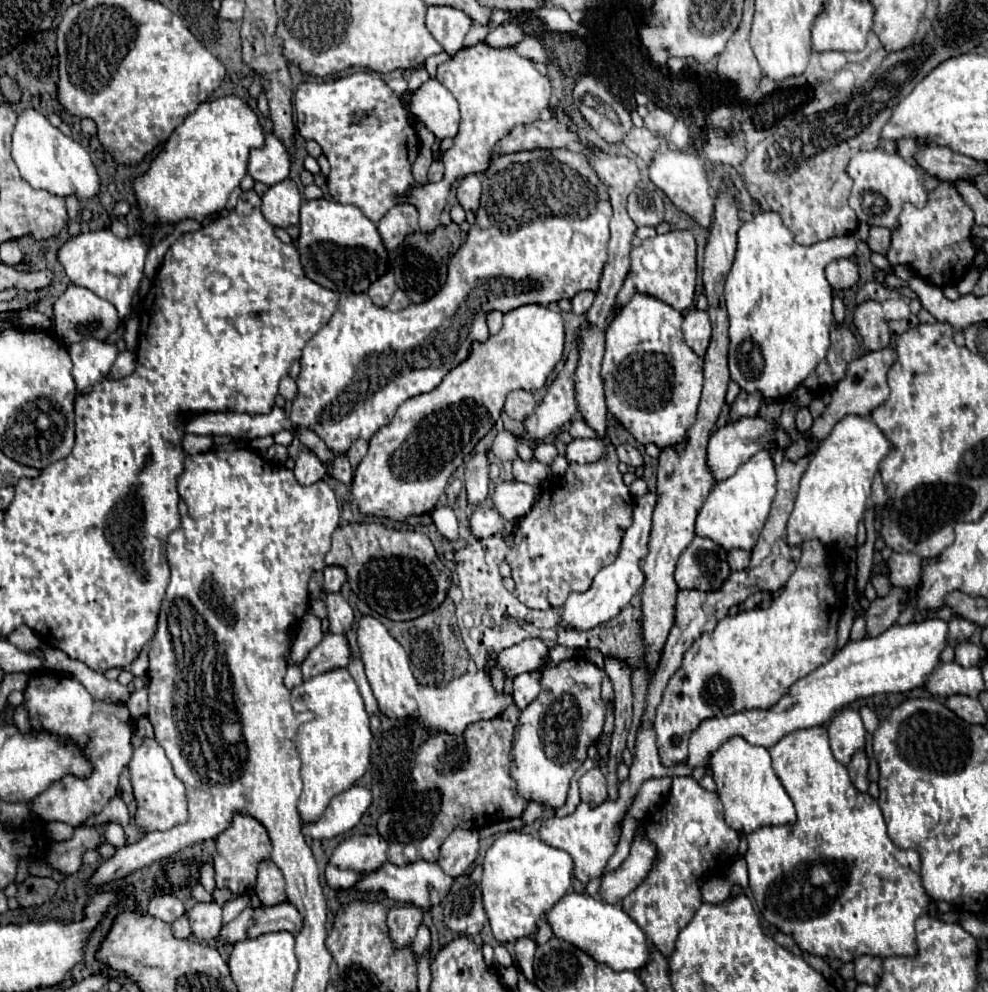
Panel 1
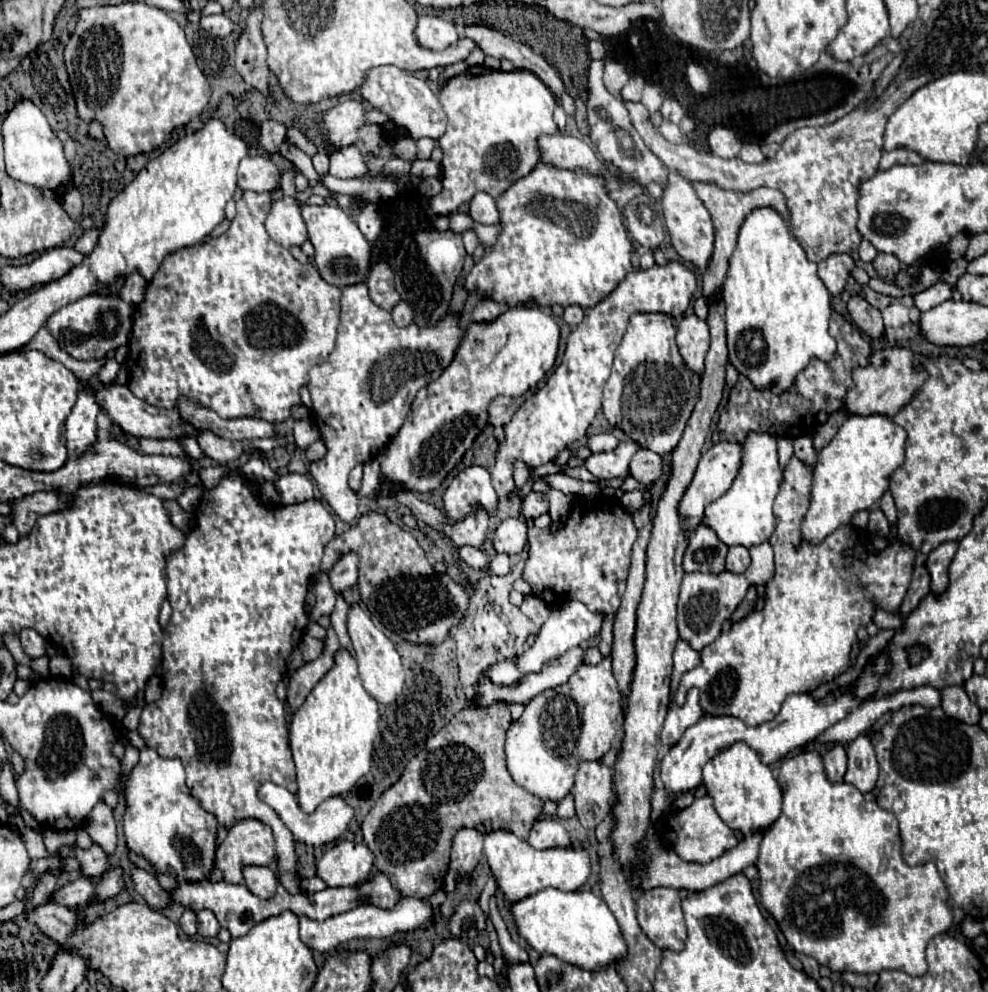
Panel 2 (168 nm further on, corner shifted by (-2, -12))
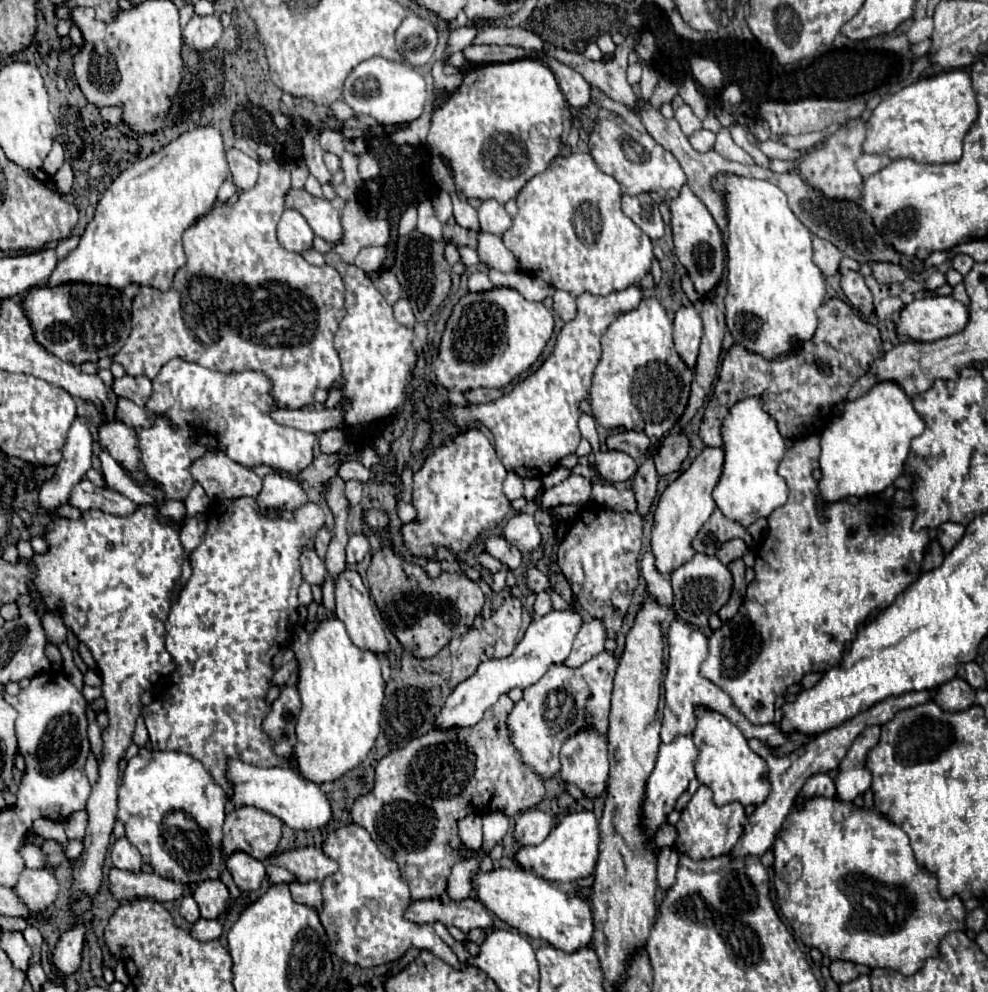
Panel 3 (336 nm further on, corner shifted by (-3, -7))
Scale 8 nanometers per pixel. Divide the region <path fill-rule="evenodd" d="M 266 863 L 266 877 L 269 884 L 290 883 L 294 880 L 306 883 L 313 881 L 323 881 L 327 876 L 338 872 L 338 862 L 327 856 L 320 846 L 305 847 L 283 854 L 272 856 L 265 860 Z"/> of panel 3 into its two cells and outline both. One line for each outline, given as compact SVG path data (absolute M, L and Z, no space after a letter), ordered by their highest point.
M320 846L305 847L265 860L266 865L274 864L288 869L295 875L295 880L306 883L323 881L327 876L338 872L338 862L327 856Z
M274 864L266 866L266 877L269 884L290 883L295 880L295 875L292 872Z

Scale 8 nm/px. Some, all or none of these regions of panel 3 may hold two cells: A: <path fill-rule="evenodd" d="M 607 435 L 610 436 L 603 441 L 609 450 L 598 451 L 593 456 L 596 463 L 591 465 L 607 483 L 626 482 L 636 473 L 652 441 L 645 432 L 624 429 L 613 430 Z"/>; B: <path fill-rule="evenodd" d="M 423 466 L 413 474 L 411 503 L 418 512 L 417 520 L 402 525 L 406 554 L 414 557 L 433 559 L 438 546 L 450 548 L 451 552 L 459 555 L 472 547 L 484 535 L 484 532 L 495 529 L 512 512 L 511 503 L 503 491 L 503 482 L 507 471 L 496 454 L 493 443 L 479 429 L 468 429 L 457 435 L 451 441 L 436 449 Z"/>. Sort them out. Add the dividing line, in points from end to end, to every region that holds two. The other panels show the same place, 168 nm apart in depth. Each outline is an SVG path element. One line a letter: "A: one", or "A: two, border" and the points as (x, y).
A: two, border (609, 449), (625, 451), (638, 461)
B: one

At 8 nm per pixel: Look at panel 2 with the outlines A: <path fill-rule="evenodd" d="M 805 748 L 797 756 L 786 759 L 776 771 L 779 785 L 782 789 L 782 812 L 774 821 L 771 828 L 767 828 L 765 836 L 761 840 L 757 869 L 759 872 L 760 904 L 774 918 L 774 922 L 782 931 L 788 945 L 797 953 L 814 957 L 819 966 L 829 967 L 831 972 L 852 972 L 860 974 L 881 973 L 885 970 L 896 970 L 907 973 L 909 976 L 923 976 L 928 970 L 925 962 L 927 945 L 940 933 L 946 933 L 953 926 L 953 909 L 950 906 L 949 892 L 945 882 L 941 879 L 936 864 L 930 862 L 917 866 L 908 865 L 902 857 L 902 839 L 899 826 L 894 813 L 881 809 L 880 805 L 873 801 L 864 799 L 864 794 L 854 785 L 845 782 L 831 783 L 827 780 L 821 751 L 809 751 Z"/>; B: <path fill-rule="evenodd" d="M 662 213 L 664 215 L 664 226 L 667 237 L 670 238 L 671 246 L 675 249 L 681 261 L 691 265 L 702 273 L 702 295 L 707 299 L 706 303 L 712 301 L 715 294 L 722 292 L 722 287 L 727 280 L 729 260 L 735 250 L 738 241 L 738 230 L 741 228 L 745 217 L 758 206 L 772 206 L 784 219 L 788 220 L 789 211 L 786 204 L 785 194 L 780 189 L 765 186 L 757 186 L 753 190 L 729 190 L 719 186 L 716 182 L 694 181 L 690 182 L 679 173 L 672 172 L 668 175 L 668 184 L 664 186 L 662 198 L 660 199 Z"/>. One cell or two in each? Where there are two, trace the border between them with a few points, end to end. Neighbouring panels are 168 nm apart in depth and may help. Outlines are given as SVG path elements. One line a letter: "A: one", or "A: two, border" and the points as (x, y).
A: one
B: two, border (691, 183), (694, 193), (710, 215), (714, 230), (713, 252), (707, 268), (703, 272)

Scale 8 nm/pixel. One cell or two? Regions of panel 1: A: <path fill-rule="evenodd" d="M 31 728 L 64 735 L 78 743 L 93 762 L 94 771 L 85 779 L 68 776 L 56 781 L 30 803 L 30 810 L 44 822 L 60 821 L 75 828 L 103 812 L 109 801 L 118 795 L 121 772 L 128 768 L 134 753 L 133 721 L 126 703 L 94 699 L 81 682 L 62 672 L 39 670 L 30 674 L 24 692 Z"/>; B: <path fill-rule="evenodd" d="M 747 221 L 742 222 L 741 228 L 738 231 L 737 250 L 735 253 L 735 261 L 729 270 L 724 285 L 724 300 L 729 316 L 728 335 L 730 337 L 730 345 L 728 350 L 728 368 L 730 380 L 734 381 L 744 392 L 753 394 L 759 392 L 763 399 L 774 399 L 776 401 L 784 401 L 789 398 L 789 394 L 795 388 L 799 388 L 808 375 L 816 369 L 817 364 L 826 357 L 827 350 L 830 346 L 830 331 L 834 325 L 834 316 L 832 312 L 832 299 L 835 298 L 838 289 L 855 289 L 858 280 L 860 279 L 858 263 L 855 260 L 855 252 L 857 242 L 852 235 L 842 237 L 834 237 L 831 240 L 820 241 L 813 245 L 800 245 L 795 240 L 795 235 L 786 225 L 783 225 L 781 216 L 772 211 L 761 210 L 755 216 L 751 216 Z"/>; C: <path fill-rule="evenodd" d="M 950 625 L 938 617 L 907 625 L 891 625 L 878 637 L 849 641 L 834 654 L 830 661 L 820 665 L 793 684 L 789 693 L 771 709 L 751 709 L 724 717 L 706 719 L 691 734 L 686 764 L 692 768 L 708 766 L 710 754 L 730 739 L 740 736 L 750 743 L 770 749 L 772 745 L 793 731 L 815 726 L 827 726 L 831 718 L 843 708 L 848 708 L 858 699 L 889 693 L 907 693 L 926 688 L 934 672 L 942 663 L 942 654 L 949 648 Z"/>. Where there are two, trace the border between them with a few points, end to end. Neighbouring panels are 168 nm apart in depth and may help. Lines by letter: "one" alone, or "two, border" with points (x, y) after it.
A: one
B: two, border (854, 257), (837, 258), (824, 268), (826, 281), (836, 291)
C: one

